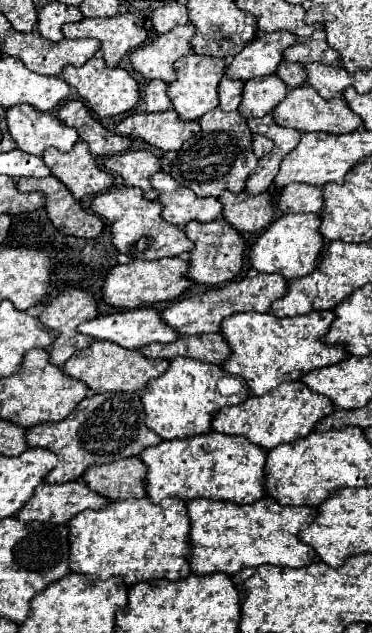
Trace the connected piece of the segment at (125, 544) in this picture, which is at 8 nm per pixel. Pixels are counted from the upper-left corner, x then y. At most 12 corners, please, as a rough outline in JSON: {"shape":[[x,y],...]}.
{"shape":[[110,502],[70,520],[70,568],[182,580],[186,502]]}

